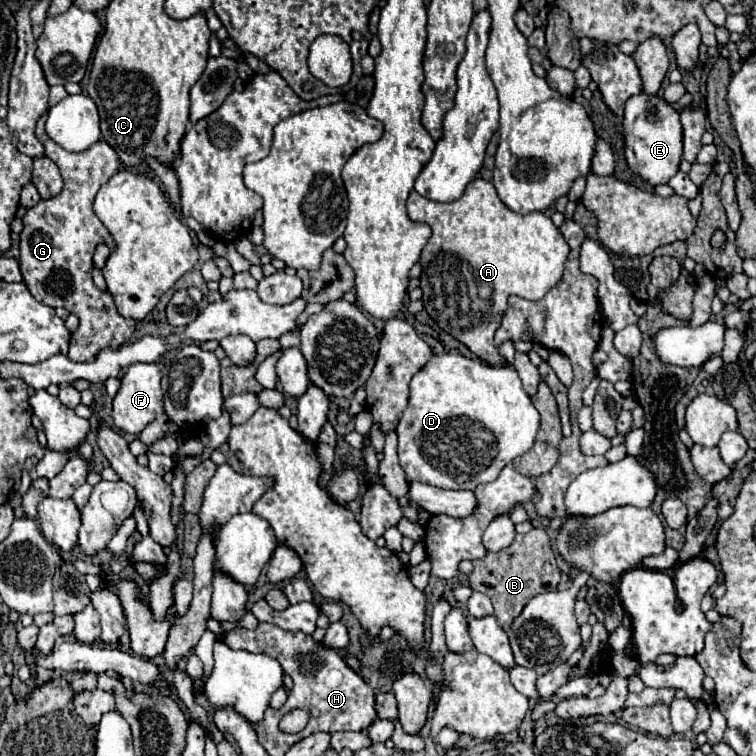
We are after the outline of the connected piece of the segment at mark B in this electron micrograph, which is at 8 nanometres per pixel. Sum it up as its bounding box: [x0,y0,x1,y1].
[469,527,561,631]

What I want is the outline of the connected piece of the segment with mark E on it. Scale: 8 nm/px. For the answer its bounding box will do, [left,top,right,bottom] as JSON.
[623,93,683,185]

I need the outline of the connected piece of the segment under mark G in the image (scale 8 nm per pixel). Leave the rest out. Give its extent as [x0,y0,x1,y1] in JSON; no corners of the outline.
[19,113,135,361]

